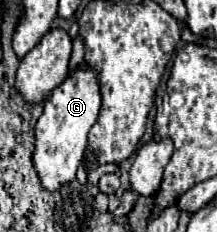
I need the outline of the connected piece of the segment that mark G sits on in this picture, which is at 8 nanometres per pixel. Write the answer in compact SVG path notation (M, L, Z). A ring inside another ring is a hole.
M81 62L45 100L45 110L35 124L35 154L33 164L39 172L41 184L47 190L57 190L59 186L75 180L77 168L81 164L83 152L87 148L87 134L97 122L101 108L99 78L97 70L87 62Z

